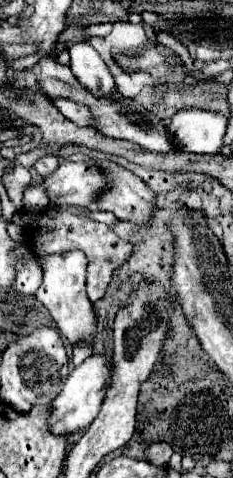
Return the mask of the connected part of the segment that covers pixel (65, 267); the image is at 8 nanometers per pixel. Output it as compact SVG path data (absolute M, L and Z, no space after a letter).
M34 251L30 255L36 259L44 275L42 285L34 293L34 299L50 311L58 329L70 339L72 345L80 339L94 341L96 339L96 333L94 333L96 319L92 315L92 303L86 295L86 255L82 255L82 251L66 251L66 255L48 255L46 259L38 259Z

